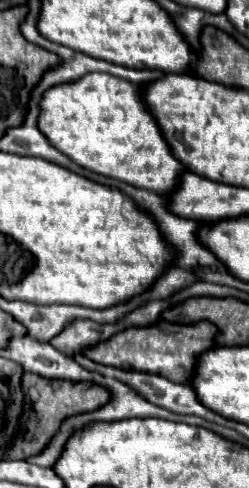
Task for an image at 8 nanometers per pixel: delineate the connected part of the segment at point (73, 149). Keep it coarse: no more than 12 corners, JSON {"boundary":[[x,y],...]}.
{"boundary":[[88,73],[40,131],[94,173],[168,193],[186,167],[140,85]]}

